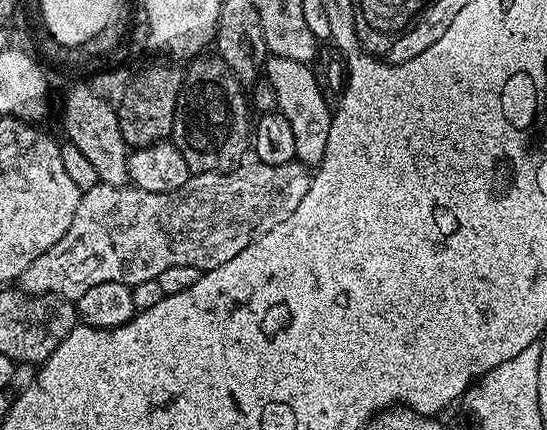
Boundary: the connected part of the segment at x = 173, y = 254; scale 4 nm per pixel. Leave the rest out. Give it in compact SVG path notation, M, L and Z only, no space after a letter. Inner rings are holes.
M247 161L236 167L234 171L201 171L192 174L191 179L185 181L185 185L181 189L173 189L169 193L149 193L134 185L118 187L99 182L97 185L93 185L93 189L80 194L77 213L73 213L73 221L69 225L65 237L61 237L61 241L57 241L57 245L53 245L53 249L41 253L41 257L37 257L37 261L33 261L33 265L29 265L29 269L25 269L25 273L21 273L21 277L17 281L18 290L25 291L29 295L59 295L62 299L76 301L101 282L123 282L133 288L141 281L158 279L161 273L165 273L165 269L173 269L173 265L193 265L193 269L197 269L200 273L212 271L217 265L225 265L225 261L237 257L237 253L241 253L241 249L245 249L253 241L257 241L257 237L269 233L269 229L281 225L281 221L285 221L285 217L289 217L289 213L293 213L293 209L297 209L297 205L301 205L305 193L309 193L311 176L312 172L298 161L285 165L265 165L258 161Z

